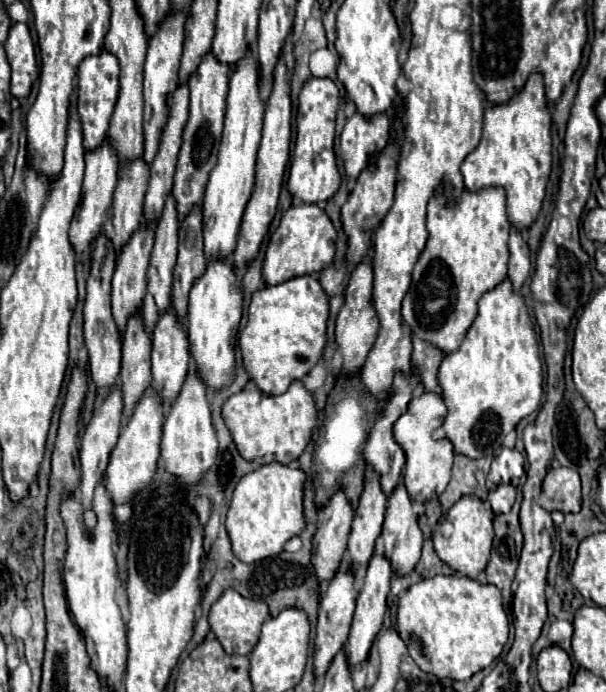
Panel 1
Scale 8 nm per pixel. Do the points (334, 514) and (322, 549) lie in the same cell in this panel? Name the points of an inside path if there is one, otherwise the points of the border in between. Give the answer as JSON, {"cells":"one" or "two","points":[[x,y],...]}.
{"cells":"one","points":[[332,524]]}

